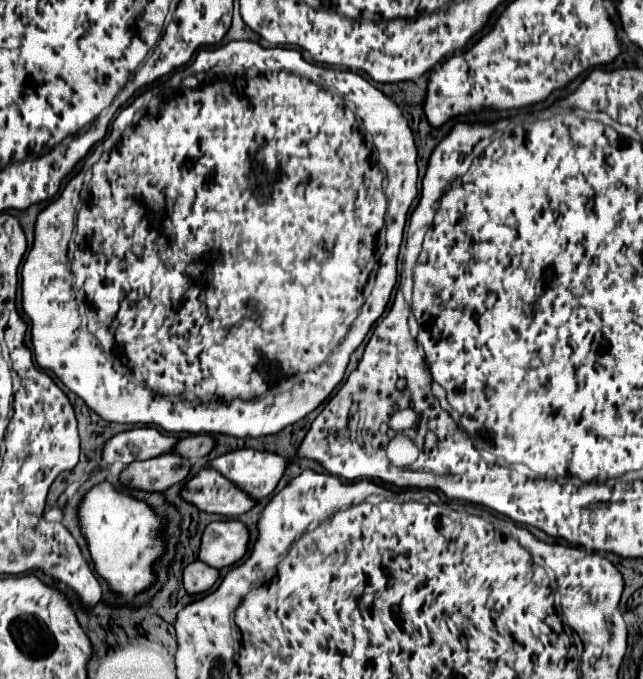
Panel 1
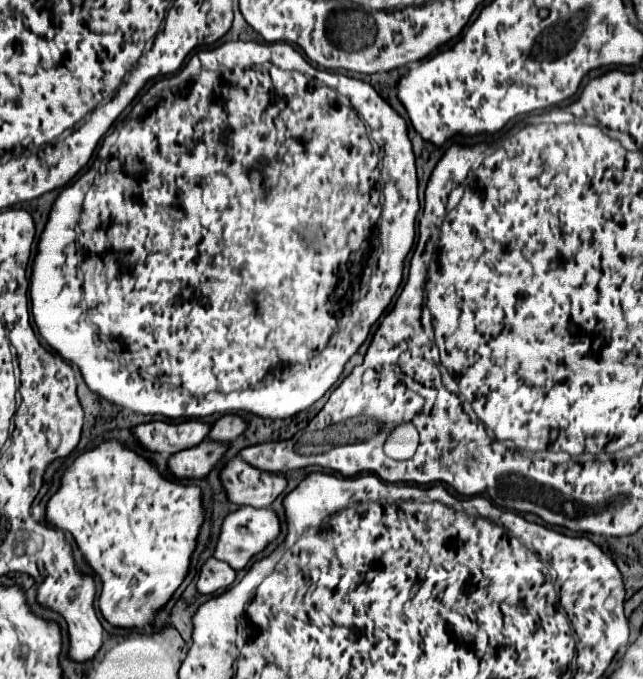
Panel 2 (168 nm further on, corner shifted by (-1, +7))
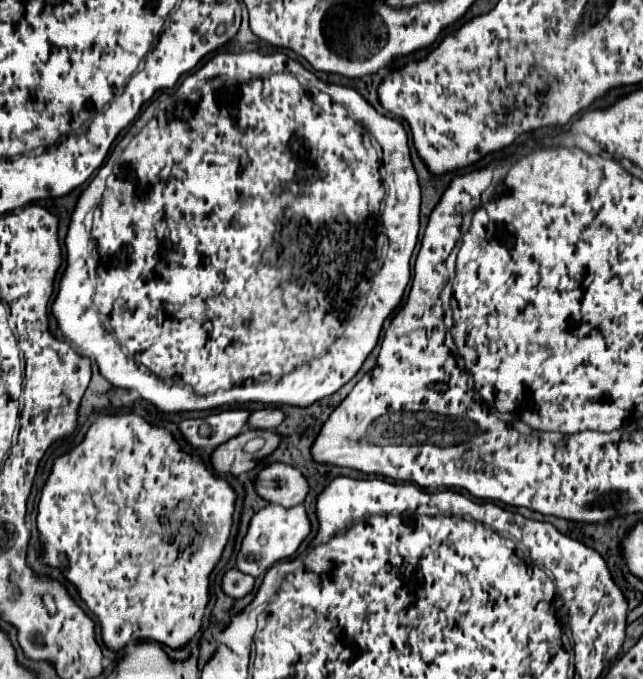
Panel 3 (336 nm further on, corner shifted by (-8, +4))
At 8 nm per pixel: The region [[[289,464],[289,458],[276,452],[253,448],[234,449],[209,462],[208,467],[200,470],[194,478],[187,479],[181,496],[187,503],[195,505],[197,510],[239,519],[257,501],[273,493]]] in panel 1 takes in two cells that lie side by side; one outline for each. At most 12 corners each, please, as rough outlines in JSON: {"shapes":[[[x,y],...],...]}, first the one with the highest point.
{"shapes":[[[242,448],[208,467],[259,501],[289,464],[276,452]],[[211,467],[181,496],[197,510],[239,519],[257,504]]]}

